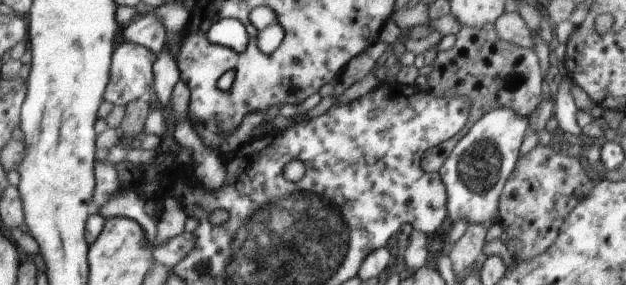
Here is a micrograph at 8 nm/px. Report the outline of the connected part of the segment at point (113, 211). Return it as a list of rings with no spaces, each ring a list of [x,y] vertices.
[[[138,186],[129,191],[118,192],[106,206],[99,208],[100,216],[105,218],[128,217],[138,220],[146,230],[146,238],[150,245],[156,244],[157,221],[148,216],[144,210],[147,195]]]

